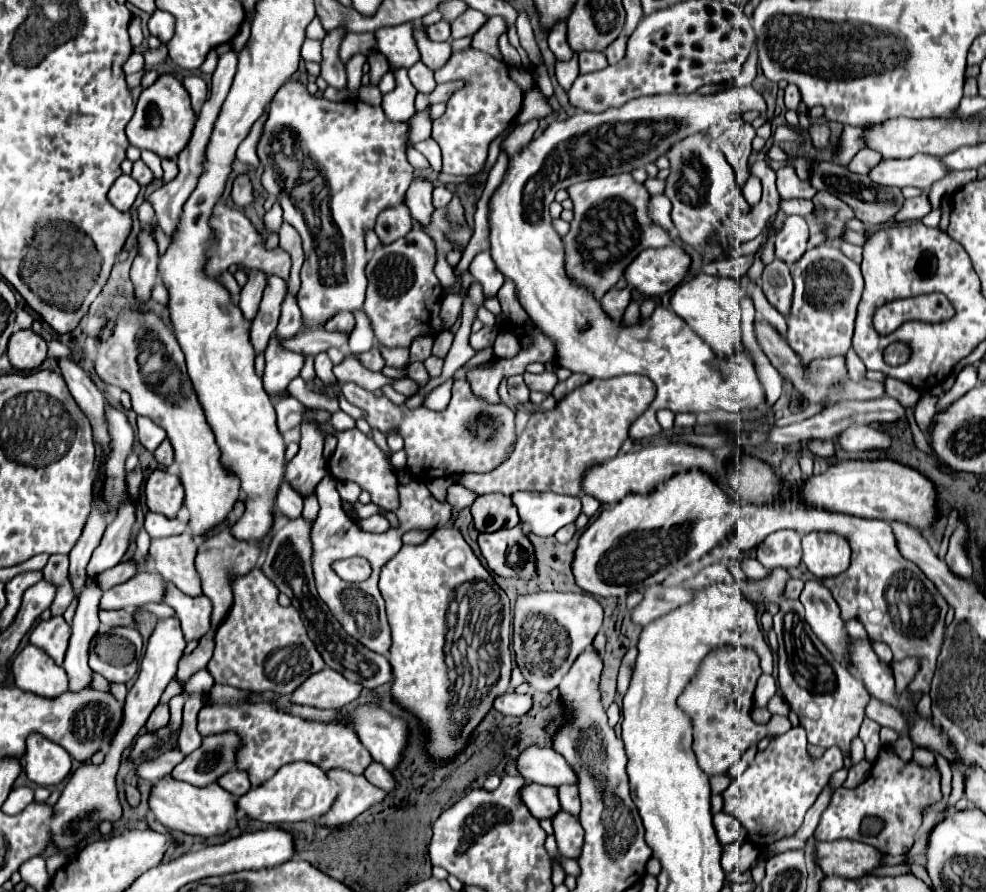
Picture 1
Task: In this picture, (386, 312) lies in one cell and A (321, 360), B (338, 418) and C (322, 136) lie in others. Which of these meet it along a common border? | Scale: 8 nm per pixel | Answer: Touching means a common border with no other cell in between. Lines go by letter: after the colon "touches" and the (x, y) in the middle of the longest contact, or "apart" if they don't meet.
A: apart
B: apart
C: touches (366, 280)

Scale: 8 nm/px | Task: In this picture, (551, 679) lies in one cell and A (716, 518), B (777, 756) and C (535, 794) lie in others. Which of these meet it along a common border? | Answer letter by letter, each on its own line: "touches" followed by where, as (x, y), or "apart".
A: touches (589, 593)
B: apart
C: apart

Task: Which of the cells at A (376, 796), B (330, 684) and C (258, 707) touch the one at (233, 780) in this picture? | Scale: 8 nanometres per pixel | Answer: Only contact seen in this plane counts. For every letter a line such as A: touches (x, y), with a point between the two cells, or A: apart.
A: apart
B: apart
C: touches (246, 775)

